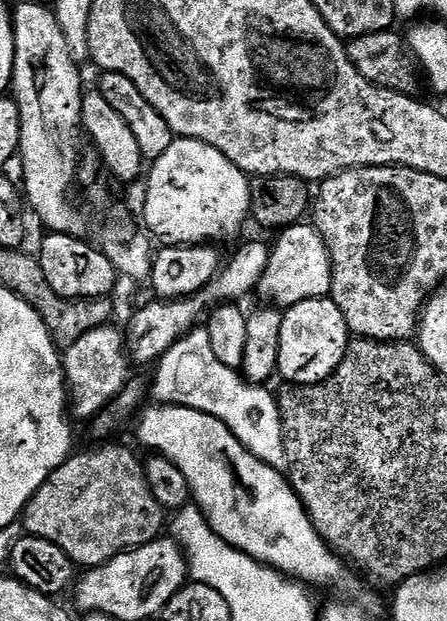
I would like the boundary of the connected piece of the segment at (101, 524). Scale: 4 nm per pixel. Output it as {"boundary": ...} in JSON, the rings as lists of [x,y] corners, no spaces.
{"boundary":[[[99,444],[96,450],[87,450],[84,454],[79,452],[72,453],[67,461],[59,465],[59,467],[47,477],[45,484],[41,484],[41,488],[37,488],[37,492],[33,495],[21,515],[21,526],[24,531],[38,538],[49,540],[49,544],[57,544],[57,548],[61,548],[61,552],[65,552],[65,556],[69,556],[76,567],[90,568],[100,566],[109,560],[113,560],[118,554],[125,553],[126,550],[136,550],[139,546],[144,546],[155,541],[165,530],[165,522],[163,526],[163,518],[165,511],[161,508],[161,504],[157,504],[157,500],[153,500],[153,492],[149,490],[149,484],[145,480],[145,472],[143,471],[143,462],[133,451],[127,446],[107,446],[111,444]]]}

